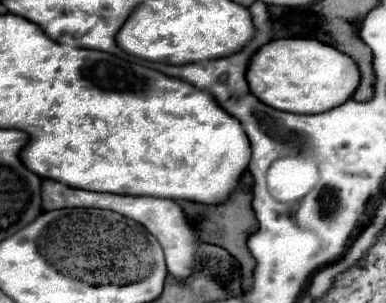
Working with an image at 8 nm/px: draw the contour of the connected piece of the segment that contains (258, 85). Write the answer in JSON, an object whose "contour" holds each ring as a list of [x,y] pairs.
{"contour":[[[282,38],[262,46],[258,54],[252,56],[246,78],[248,78],[250,90],[264,104],[282,112],[292,112],[292,114],[320,114],[320,112],[332,110],[334,106],[340,106],[342,102],[346,102],[354,94],[360,82],[358,66],[354,66],[354,60],[350,56],[312,38]]]}

